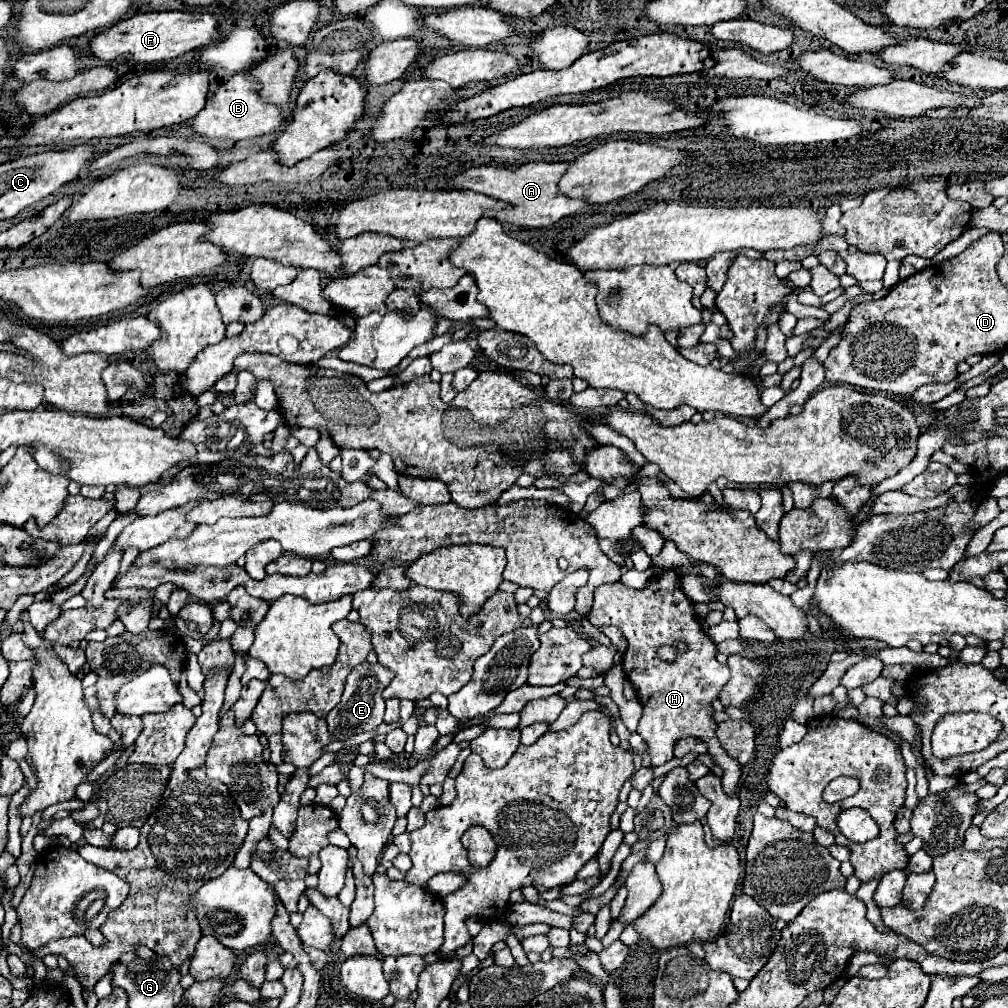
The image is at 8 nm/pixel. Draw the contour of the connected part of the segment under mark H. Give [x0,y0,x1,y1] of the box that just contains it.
[588,570,742,796]

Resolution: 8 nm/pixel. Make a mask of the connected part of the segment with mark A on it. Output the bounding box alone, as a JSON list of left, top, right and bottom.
[452,162,588,228]

